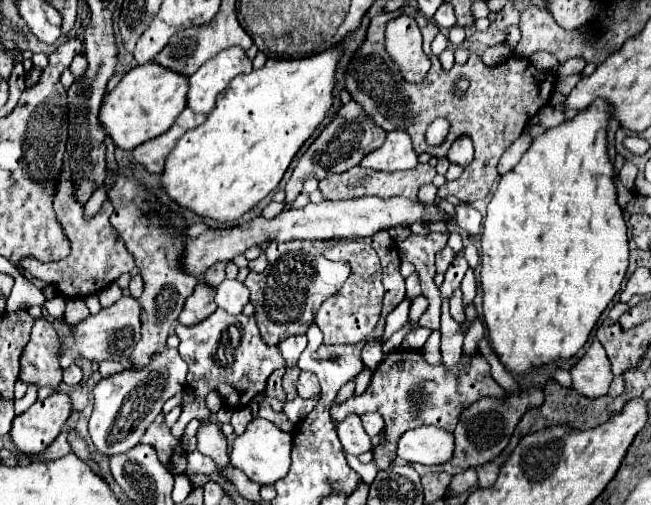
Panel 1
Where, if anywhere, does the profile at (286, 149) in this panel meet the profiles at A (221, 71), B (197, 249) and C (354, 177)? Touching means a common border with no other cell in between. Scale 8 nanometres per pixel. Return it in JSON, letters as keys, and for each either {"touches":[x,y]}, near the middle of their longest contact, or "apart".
{"A":{"touches":[225,89]},"B":{"touches":[232,222]},"C":"apart"}

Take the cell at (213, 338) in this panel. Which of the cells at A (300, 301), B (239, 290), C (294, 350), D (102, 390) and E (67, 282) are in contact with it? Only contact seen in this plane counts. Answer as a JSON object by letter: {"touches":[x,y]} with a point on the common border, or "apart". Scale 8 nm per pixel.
{"A":{"touches":[264,341]},"B":{"touches":[228,312]},"C":{"touches":[282,356]},"D":{"touches":[185,364]},"E":"apart"}

